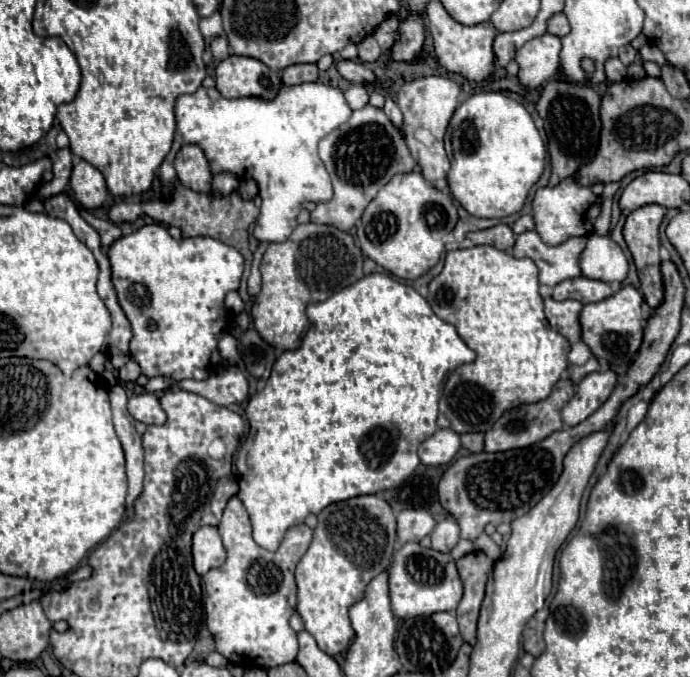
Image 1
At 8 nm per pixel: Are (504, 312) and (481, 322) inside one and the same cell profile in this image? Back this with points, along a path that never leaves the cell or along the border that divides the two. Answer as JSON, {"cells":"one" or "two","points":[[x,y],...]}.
{"cells":"one","points":[[495,320]]}

